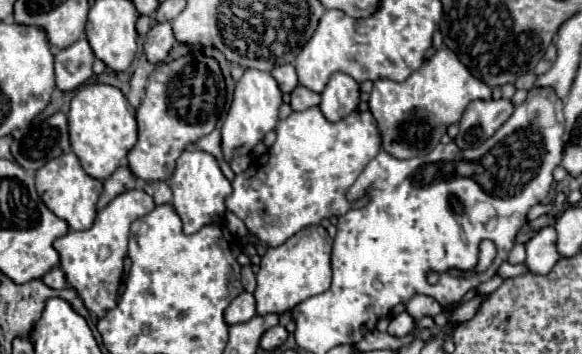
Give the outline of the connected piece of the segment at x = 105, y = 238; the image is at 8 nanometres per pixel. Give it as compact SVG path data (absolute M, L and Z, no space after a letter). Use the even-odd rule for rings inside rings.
M132 189L122 195L118 195L114 201L110 201L96 217L94 225L86 231L68 231L64 237L54 241L56 251L60 253L60 267L66 273L68 285L76 289L86 303L86 307L96 313L98 317L104 317L110 309L116 307L118 289L122 283L124 273L124 259L128 255L128 235L130 225L140 219L142 215L150 213L154 209L154 199L144 193L142 189ZM108 247L110 255L106 259L98 257L98 249Z

